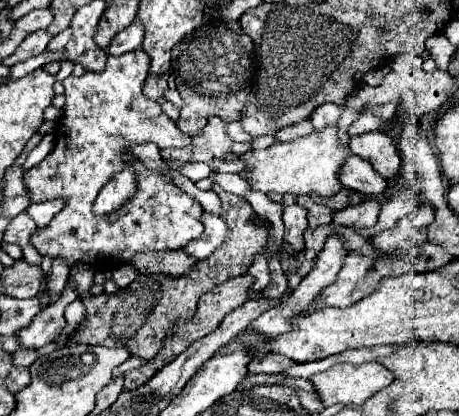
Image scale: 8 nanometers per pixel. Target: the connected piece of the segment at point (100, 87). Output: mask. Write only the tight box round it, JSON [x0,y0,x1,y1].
[22,48,202,268]

